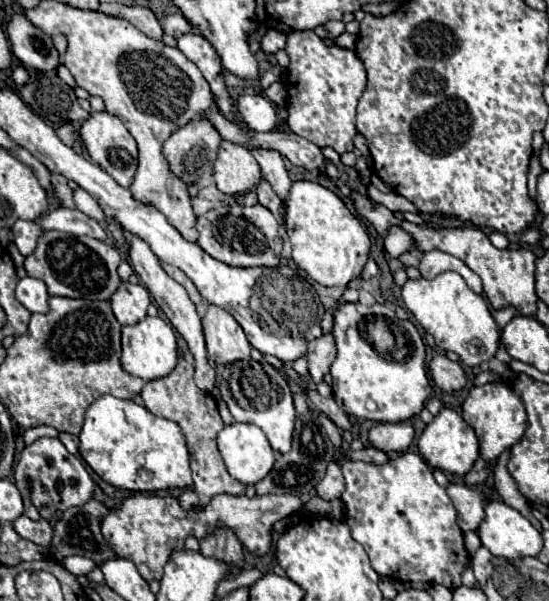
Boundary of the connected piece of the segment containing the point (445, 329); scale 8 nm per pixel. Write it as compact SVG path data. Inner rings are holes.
M447 271L435 279L415 279L403 285L403 303L415 319L435 337L437 347L455 351L465 365L481 365L495 357L499 349L499 327L483 295L467 287L459 273Z

